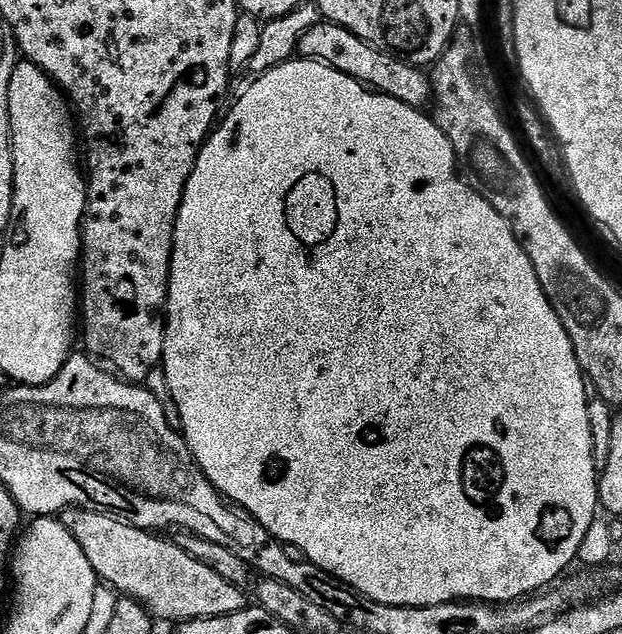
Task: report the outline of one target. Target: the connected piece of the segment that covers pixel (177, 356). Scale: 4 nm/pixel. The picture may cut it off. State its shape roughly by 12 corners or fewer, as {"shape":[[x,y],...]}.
{"shape":[[256,76],[161,362],[230,504],[513,605],[591,395],[424,110]]}

